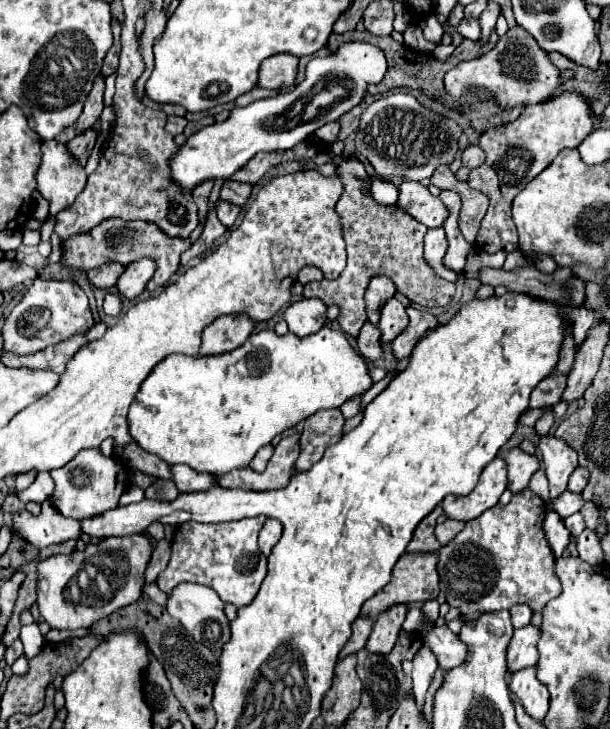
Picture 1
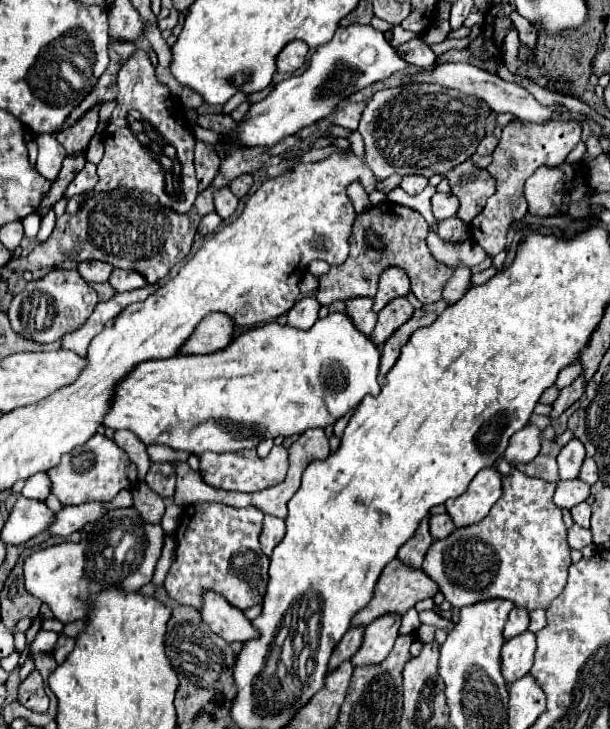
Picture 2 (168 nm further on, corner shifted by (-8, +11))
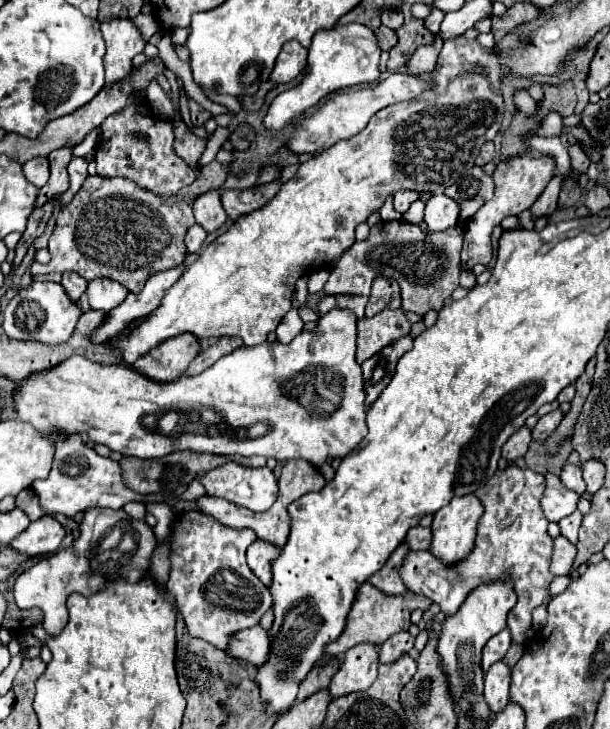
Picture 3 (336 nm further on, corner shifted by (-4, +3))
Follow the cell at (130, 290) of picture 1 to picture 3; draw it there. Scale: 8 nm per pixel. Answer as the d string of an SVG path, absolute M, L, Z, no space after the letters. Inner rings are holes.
M95 277L93 281L89 281L85 293L91 309L105 311L105 313L115 309L127 297L127 289L123 289L123 285L103 277Z

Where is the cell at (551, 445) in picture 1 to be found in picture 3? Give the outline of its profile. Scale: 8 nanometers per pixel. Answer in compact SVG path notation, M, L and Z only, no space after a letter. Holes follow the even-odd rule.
M567 463L565 469L563 469L563 473L561 473L561 481L563 481L563 485L565 485L567 489L571 489L571 491L575 491L575 493L579 493L579 495L585 493L585 481L583 481L583 477L581 477L581 469L579 469L579 467Z

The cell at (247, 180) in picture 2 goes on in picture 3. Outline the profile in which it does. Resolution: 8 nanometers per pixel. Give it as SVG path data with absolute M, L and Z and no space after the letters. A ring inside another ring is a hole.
M271 181L267 185L256 186L245 191L223 191L221 203L233 221L239 219L245 213L251 213L255 209L261 209L269 203L269 199L279 191L279 181Z

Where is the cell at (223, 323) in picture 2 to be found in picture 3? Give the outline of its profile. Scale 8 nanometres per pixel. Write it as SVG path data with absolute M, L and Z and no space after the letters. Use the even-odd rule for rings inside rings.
M185 333L165 339L161 345L153 347L143 357L139 357L131 365L131 369L139 371L151 381L167 383L181 377L187 365L197 357L197 353L199 353L197 339L191 337L191 333Z

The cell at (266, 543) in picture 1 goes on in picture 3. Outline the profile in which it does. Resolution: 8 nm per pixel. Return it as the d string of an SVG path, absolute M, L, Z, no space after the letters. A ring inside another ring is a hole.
M255 541L247 549L247 565L253 569L253 573L261 579L265 587L271 587L273 573L271 573L271 563L279 557L279 549L275 545L267 545L265 541Z

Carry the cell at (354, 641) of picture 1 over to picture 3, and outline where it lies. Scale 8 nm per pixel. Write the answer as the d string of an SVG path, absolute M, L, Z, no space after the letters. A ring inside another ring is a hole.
M329 657L327 665L323 665L323 669L311 669L309 675L299 683L299 695L297 695L295 703L301 703L307 697L311 697L313 693L327 689L329 681L337 669L339 669L339 659L335 659L335 657Z

